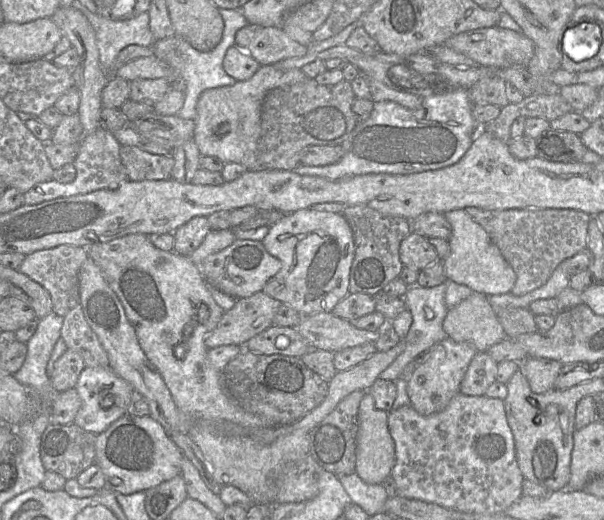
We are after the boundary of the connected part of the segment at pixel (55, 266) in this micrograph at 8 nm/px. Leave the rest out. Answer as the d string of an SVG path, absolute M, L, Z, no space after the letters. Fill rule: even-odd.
M59 245L27 255L19 271L42 285L48 291L53 305L53 312L64 317L71 309L80 304L79 272L88 257L87 248Z

